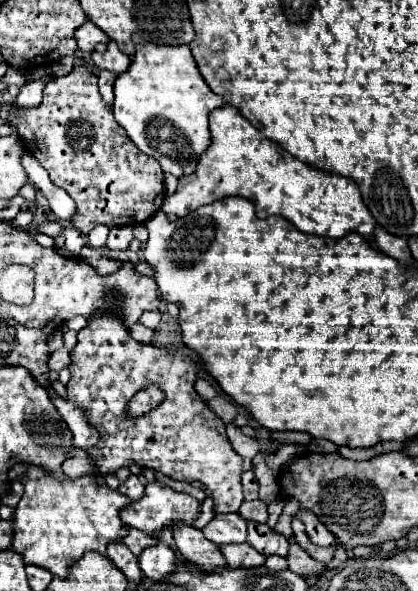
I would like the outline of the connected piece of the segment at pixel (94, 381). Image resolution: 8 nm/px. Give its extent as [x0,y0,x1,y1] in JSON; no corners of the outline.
[66,313,242,513]

